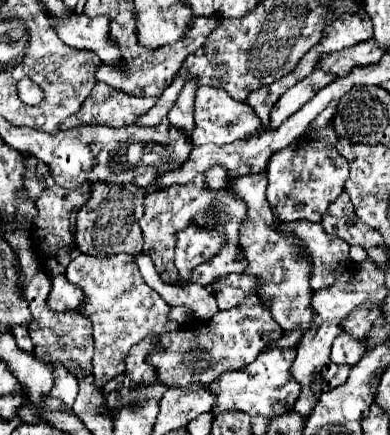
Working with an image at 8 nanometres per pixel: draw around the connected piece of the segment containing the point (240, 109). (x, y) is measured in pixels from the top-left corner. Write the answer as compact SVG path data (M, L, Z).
M198 89L196 91L194 119L196 119L196 127L192 131L192 145L232 143L236 139L244 139L246 135L250 135L262 125L262 121L258 121L258 115L246 103L238 103L232 97L226 97L222 89Z

